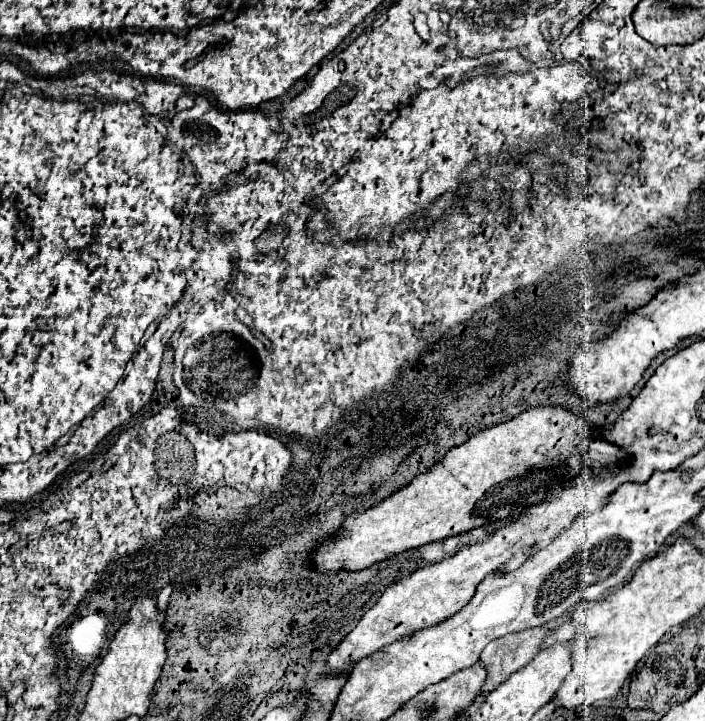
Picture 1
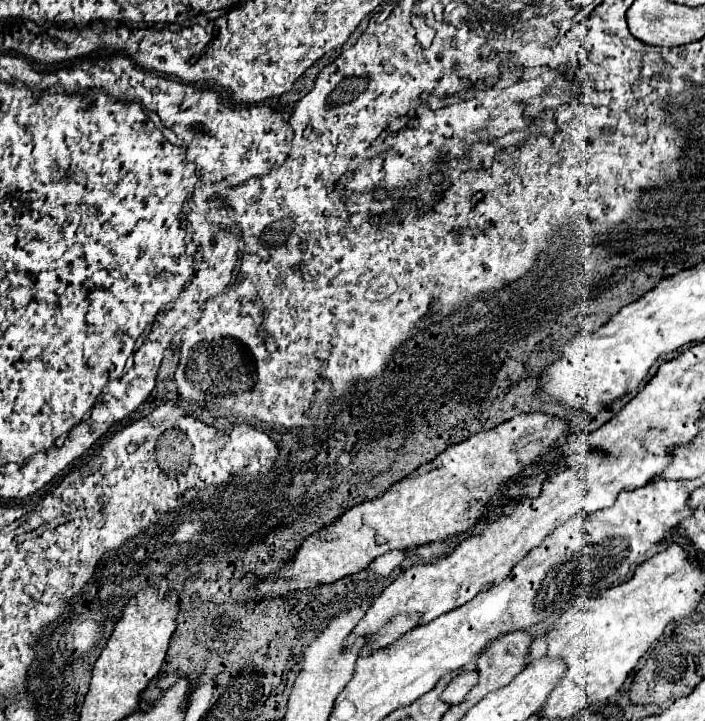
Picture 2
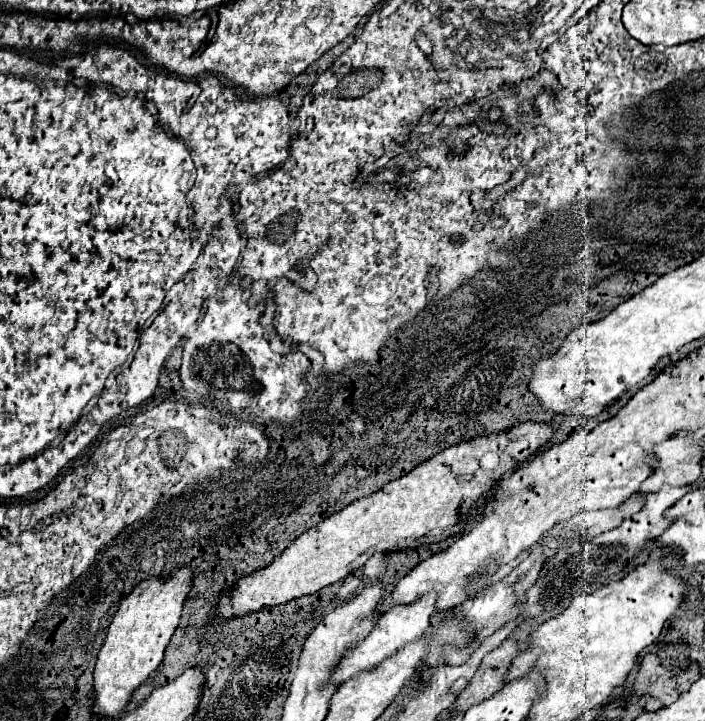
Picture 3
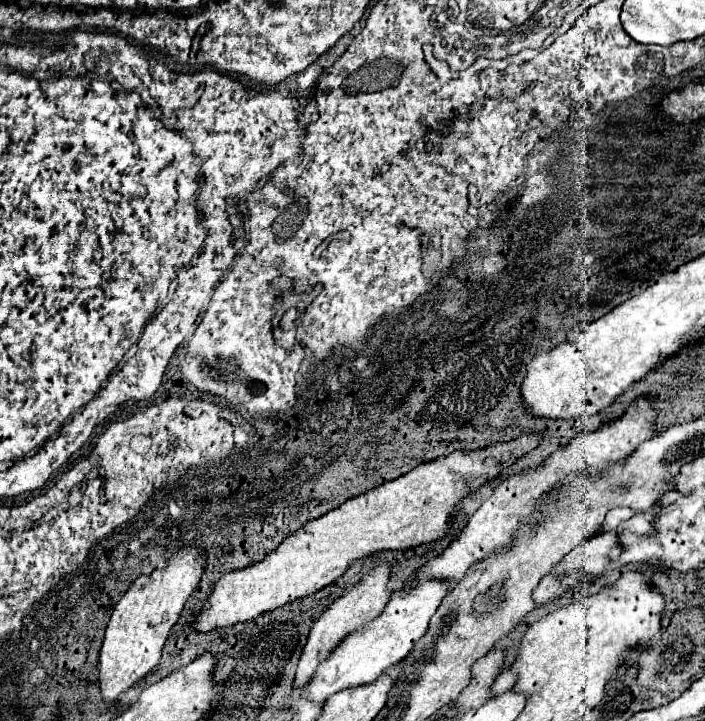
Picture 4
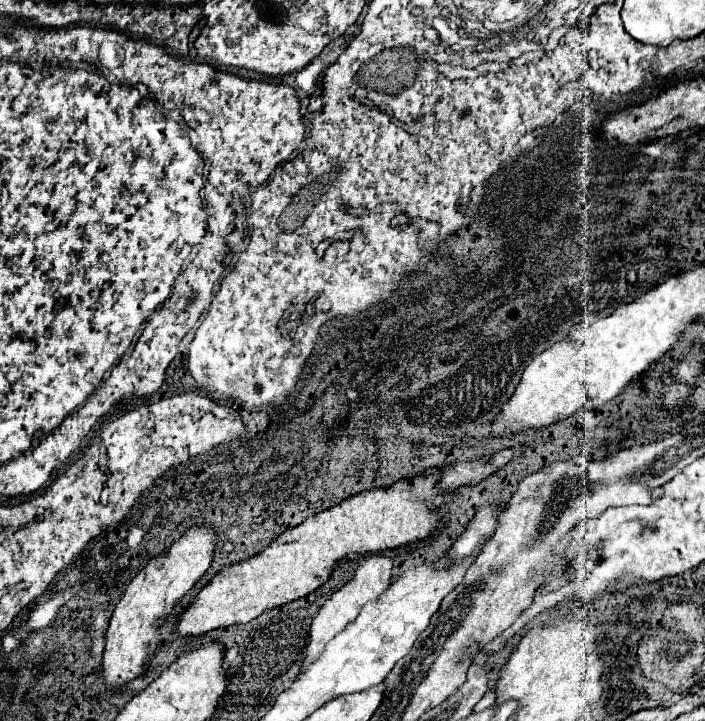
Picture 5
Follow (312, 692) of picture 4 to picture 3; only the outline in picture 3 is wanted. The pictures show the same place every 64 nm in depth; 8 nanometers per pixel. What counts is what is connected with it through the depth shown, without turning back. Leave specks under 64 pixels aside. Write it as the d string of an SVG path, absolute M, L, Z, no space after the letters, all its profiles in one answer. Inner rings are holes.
M428 592L422 600L412 602L408 606L394 606L392 610L388 610L386 614L382 614L376 622L376 626L372 628L372 632L352 650L346 654L346 658L340 662L340 668L334 672L332 680L336 684L346 682L348 678L356 676L356 672L360 670L368 670L372 666L376 666L380 660L388 658L390 654L398 652L406 642L412 642L416 638L416 634L420 634L420 630L426 630L426 626L430 624L430 616L434 612L434 600L436 600L436 592Z

